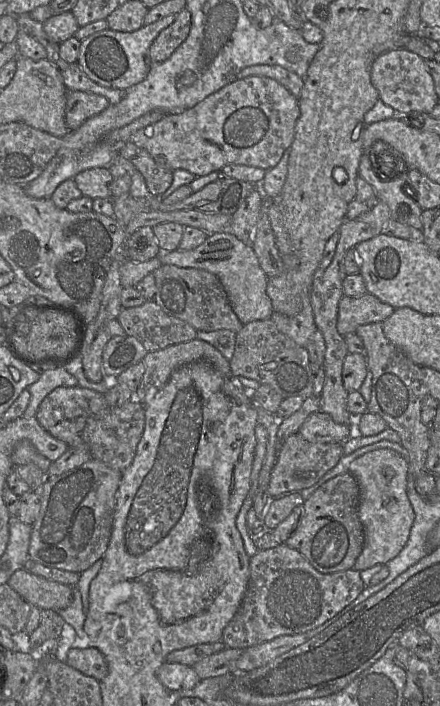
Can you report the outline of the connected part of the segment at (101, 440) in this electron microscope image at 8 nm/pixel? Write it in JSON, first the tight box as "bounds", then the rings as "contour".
{"bounds":[35,386,145,472],"contour":[[[60,386],[53,389],[40,403],[35,418],[52,436],[64,441],[69,447],[85,447],[92,460],[101,461],[120,472],[131,465],[145,427],[143,403],[135,395],[132,400],[119,407],[111,407],[103,394],[80,386]]]}

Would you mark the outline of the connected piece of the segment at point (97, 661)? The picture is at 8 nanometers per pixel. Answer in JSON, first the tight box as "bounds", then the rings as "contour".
{"bounds":[64,647,108,681],"contour":[[[95,647],[69,649],[64,663],[98,681],[108,674],[107,662],[103,654]]]}

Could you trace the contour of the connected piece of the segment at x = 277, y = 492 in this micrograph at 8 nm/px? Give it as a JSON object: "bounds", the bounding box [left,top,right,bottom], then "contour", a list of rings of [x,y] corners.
{"bounds":[267,432,344,498],"contour":[[[299,432],[290,435],[279,447],[272,468],[267,493],[278,498],[313,486],[329,470],[334,468],[344,455],[342,443],[312,443]]]}

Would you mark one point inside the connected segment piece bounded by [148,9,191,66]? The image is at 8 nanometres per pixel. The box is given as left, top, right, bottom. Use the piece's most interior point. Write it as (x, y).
(169, 39)

